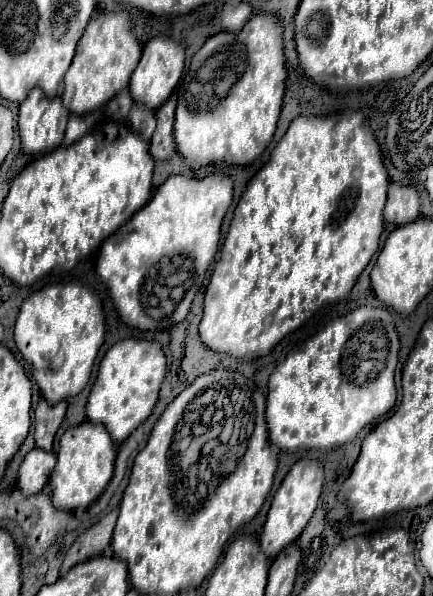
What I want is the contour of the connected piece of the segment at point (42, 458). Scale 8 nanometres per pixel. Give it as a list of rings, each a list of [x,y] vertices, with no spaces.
[[[33,449],[25,455],[21,467],[19,467],[19,487],[25,495],[39,493],[45,483],[49,481],[49,475],[55,467],[55,455],[49,451]]]

